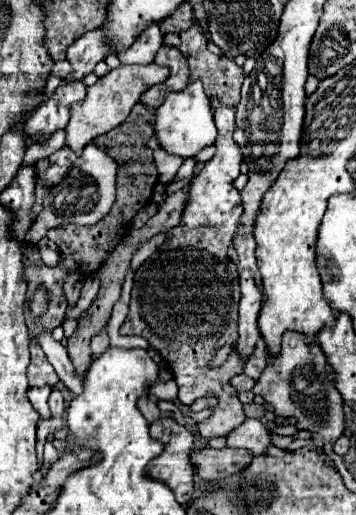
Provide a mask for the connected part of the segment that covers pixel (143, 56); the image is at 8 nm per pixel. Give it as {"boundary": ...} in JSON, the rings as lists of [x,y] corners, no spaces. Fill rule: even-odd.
{"boundary":[[[148,23],[148,27],[136,37],[136,41],[118,53],[118,59],[120,63],[128,63],[128,65],[152,63],[162,41],[164,41],[164,35],[158,29],[158,23]]]}

